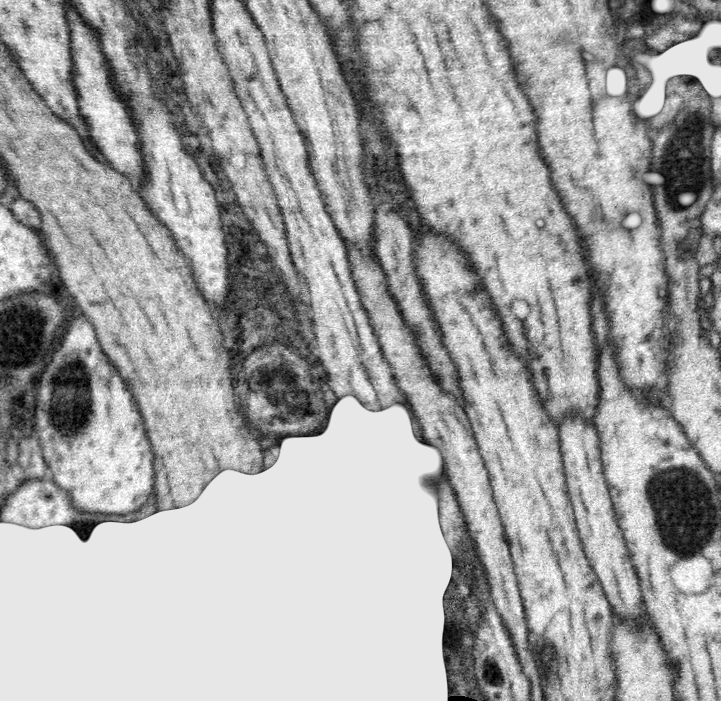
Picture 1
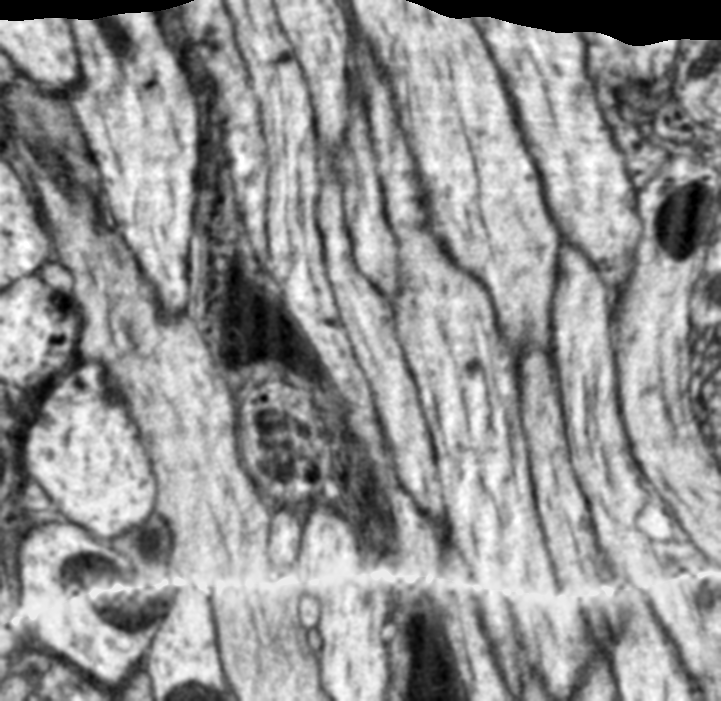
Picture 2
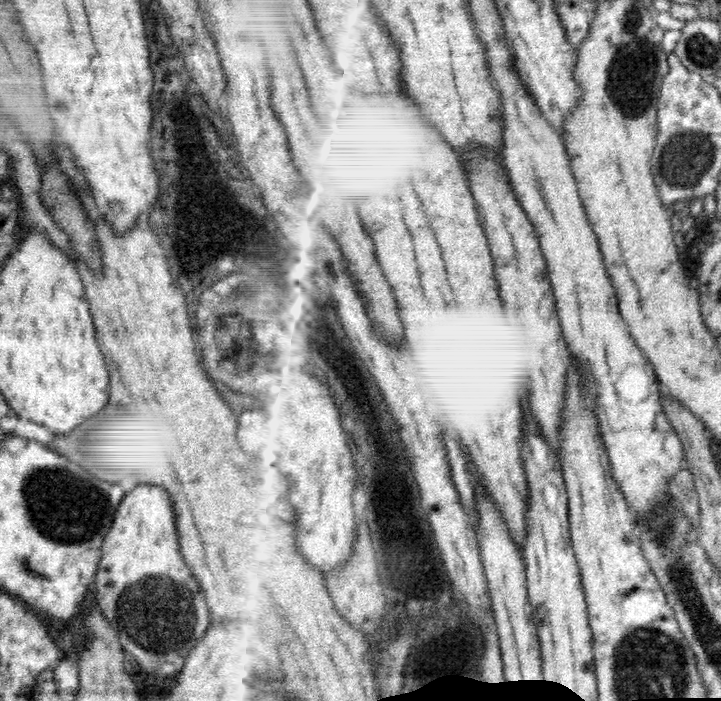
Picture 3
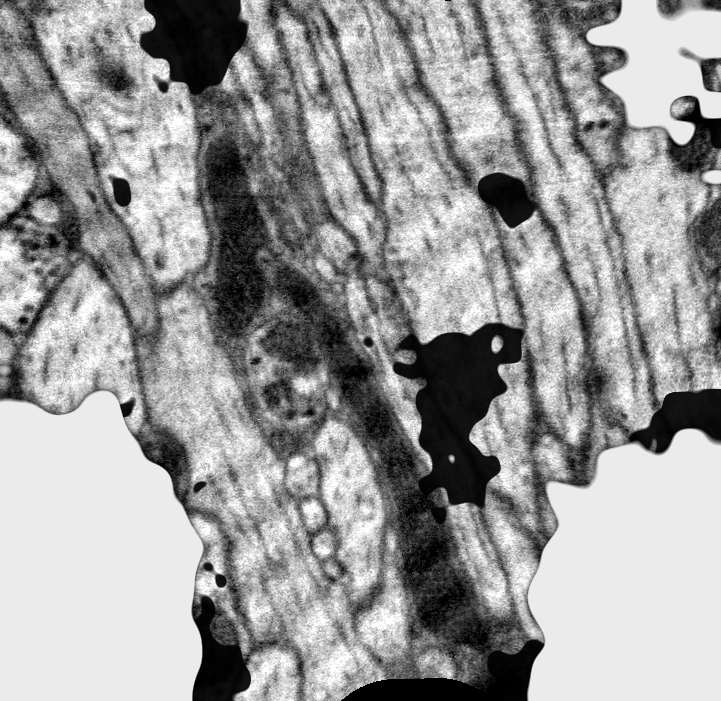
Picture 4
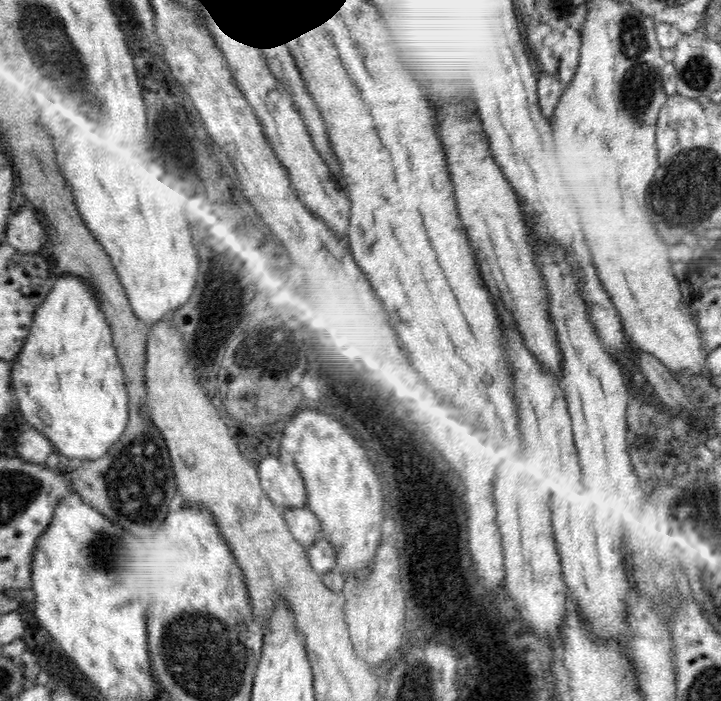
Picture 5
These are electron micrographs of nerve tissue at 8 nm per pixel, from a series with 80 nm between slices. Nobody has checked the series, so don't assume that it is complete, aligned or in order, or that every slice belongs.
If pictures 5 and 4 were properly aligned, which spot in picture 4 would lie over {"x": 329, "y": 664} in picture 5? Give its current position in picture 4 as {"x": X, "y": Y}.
{"x": 326, "y": 648}

